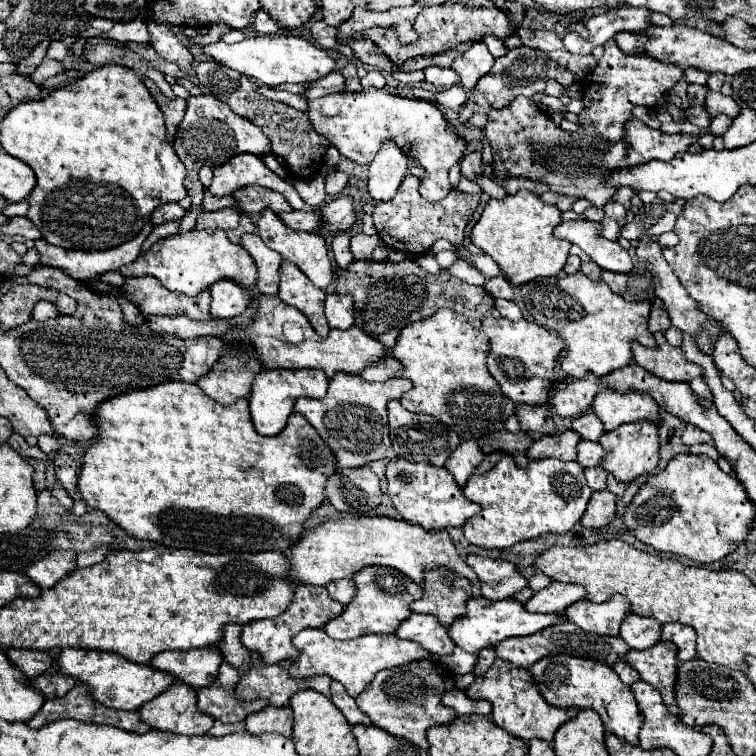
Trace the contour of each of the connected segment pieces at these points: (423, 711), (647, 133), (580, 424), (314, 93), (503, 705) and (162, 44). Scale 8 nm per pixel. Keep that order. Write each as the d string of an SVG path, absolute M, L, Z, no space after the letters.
M410 661L410 665L400 665L396 669L386 669L376 673L370 685L356 697L356 703L362 713L366 713L372 723L380 729L386 729L390 735L408 739L410 743L428 749L426 729L432 725L450 723L456 717L454 709L442 705L442 693L446 691L444 669L434 661Z
M516 97L504 109L492 109L484 129L492 149L496 151L496 167L492 167L492 171L496 173L498 181L506 181L510 177L528 177L544 183L554 193L588 199L594 207L604 207L618 191L616 187L608 185L610 173L644 165L654 159L668 161L676 153L686 151L692 143L696 143L696 137L692 135L666 135L648 127L640 119L628 121L624 127L624 137L616 143L604 141L604 137L600 137L592 125L580 125L578 131L568 133L560 129L552 117L528 97Z
M592 411L576 417L570 427L574 427L574 431L578 431L582 435L582 439L590 439L590 441L598 441L602 437L602 433L606 433L602 421Z
M328 73L326 77L318 79L316 83L310 85L310 89L304 93L304 97L322 97L330 93L342 93L344 91L344 75L342 73Z
M500 659L494 661L494 665L480 677L474 679L474 683L466 689L466 695L470 699L486 699L492 703L492 721L502 727L504 731L512 733L514 737L520 737L522 741L530 739L544 739L552 741L556 729L566 723L568 719L576 717L578 709L556 709L544 701L544 697L538 693L538 687L534 685L528 669L524 667L512 667Z
M152 21L152 23L148 23L148 31L150 31L150 43L152 43L152 47L156 45L156 53L162 59L180 65L182 69L192 69L194 57L180 39L176 41L176 33L172 29Z

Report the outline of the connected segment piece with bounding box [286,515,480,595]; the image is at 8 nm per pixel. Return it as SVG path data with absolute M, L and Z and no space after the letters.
M346 517L346 519L330 519L314 529L308 529L300 535L300 539L290 547L288 559L288 571L286 581L294 587L298 585L326 585L336 579L352 579L356 571L360 571L366 565L386 565L392 569L402 571L416 583L422 583L424 569L434 569L438 565L444 565L458 575L470 579L474 585L474 593L478 595L478 577L476 573L466 565L462 555L456 551L452 539L448 533L442 531L426 531L424 527L416 523L408 523L402 519L390 519L390 517Z

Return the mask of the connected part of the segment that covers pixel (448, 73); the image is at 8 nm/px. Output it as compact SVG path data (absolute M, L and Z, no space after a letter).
M430 65L424 69L424 75L426 75L426 83L434 85L436 89L448 89L448 87L460 83L460 75L450 67Z

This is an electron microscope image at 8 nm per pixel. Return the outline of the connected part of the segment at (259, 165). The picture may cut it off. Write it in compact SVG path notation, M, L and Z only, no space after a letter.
M240 153L236 157L232 157L228 163L216 167L214 179L212 179L212 185L208 187L208 191L214 195L230 195L236 189L246 187L246 185L262 185L262 187L274 189L284 195L284 199L294 210L314 211L311 205L306 205L300 199L300 195L296 193L296 189L290 183L286 183L280 175L270 171L260 157L250 155L250 153Z

